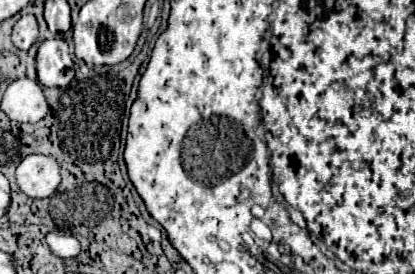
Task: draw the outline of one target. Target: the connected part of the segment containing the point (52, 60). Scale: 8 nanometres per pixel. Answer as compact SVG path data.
M62 38L44 40L36 54L36 72L42 86L64 88L74 78L74 62Z

